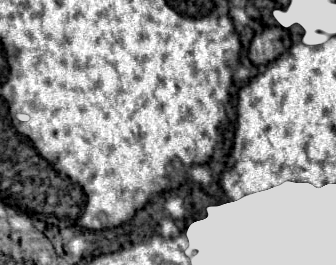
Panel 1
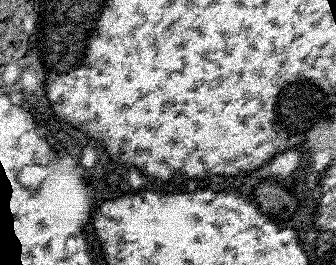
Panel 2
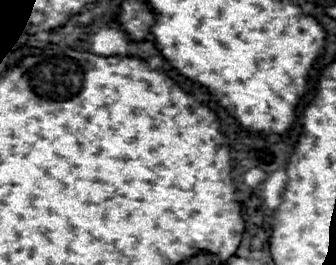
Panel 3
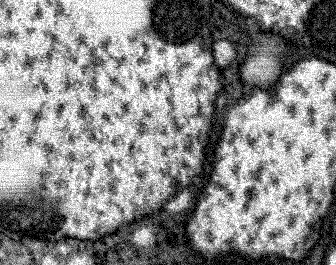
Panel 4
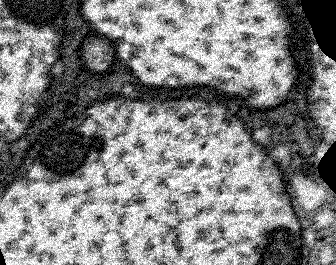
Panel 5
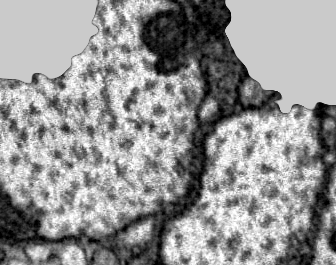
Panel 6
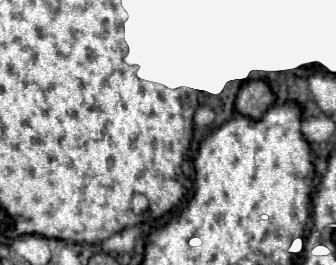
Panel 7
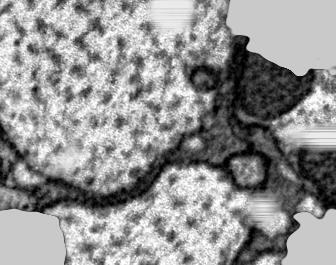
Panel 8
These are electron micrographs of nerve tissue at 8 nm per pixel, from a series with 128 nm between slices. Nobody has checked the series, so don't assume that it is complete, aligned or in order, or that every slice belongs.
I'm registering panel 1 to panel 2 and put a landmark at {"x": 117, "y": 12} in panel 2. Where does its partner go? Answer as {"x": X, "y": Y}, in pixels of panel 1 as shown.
{"x": 38, "y": 143}

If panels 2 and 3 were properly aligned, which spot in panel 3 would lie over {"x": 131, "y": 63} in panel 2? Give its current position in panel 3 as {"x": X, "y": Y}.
{"x": 153, "y": 210}

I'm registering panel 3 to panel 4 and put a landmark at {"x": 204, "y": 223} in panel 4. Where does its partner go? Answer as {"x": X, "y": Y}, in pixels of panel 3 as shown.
{"x": 265, "y": 131}

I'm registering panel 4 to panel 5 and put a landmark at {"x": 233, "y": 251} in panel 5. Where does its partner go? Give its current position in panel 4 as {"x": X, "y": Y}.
{"x": 39, "y": 172}

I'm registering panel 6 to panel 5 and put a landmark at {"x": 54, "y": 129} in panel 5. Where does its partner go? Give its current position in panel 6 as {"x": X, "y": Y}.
{"x": 194, "y": 21}

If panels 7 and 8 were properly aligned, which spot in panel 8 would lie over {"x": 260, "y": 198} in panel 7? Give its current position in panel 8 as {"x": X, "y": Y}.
{"x": 196, "y": 242}

